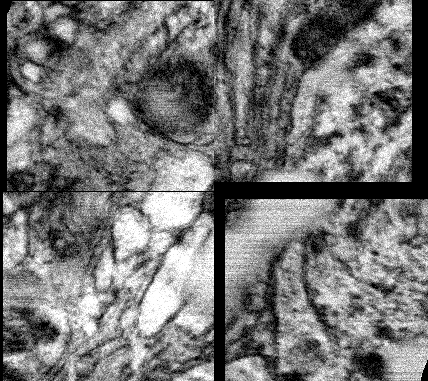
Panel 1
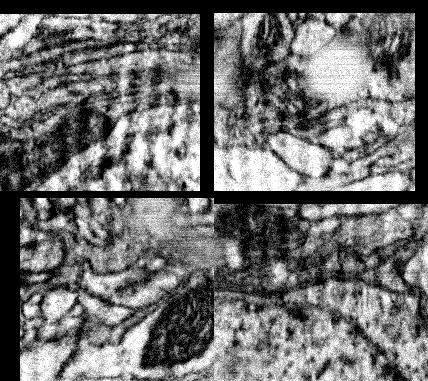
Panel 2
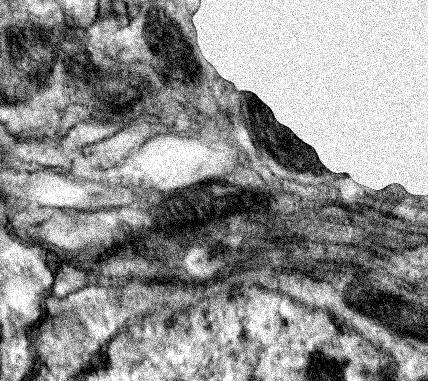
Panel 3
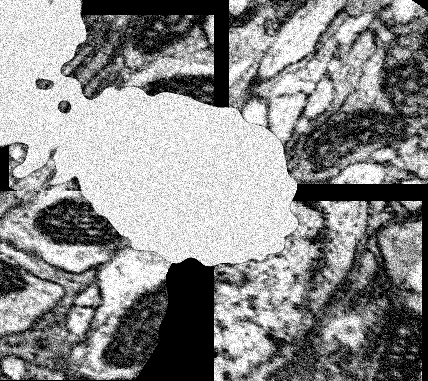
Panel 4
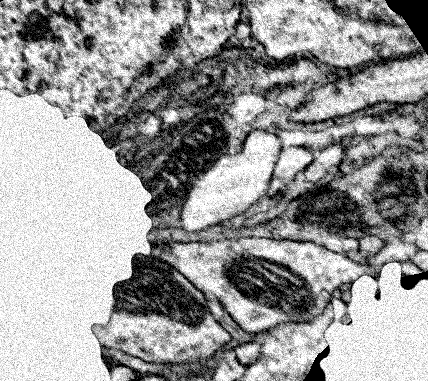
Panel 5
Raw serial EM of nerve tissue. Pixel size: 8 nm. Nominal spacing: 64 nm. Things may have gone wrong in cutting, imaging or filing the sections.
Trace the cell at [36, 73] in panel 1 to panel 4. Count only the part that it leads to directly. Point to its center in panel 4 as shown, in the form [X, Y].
[79, 318]

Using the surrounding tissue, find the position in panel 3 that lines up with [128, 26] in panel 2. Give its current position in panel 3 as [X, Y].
[326, 186]

